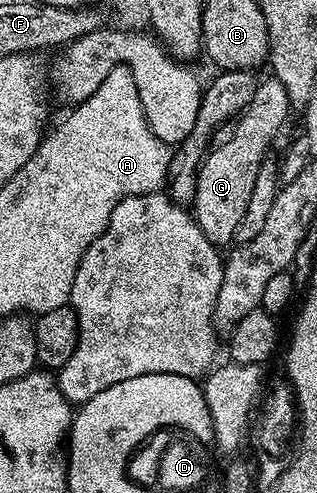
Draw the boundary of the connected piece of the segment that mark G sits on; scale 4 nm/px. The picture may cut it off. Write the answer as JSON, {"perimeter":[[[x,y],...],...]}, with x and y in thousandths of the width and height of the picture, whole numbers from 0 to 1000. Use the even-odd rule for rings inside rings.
{"perimeter":[[[858,152],[839,156],[839,164],[833,158],[814,170],[782,217],[732,247],[719,264],[726,270],[650,308],[634,345],[621,351],[603,430],[621,442],[621,458],[640,477],[653,477],[653,485],[666,485],[666,493],[688,501],[719,499],[719,489],[732,491],[744,483],[754,452],[767,452],[767,434],[779,430],[779,412],[792,412],[804,355],[817,355],[823,333],[842,323],[845,310],[836,308],[918,231],[905,185],[886,162]]]}

